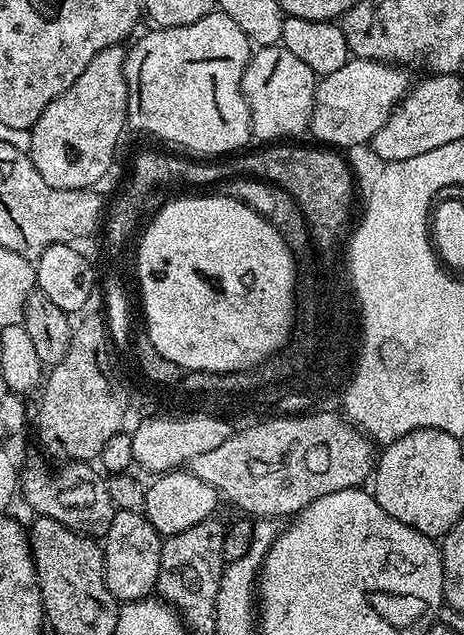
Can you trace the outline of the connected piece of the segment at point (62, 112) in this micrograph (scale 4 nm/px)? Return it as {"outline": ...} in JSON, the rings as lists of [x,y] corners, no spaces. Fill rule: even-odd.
{"outline":[[[120,45],[102,49],[102,53],[82,69],[78,81],[42,109],[42,117],[38,117],[31,129],[28,154],[32,156],[34,169],[42,173],[42,181],[46,181],[46,185],[67,191],[92,189],[111,169],[120,134],[126,131],[128,121],[125,54],[125,48]]]}

